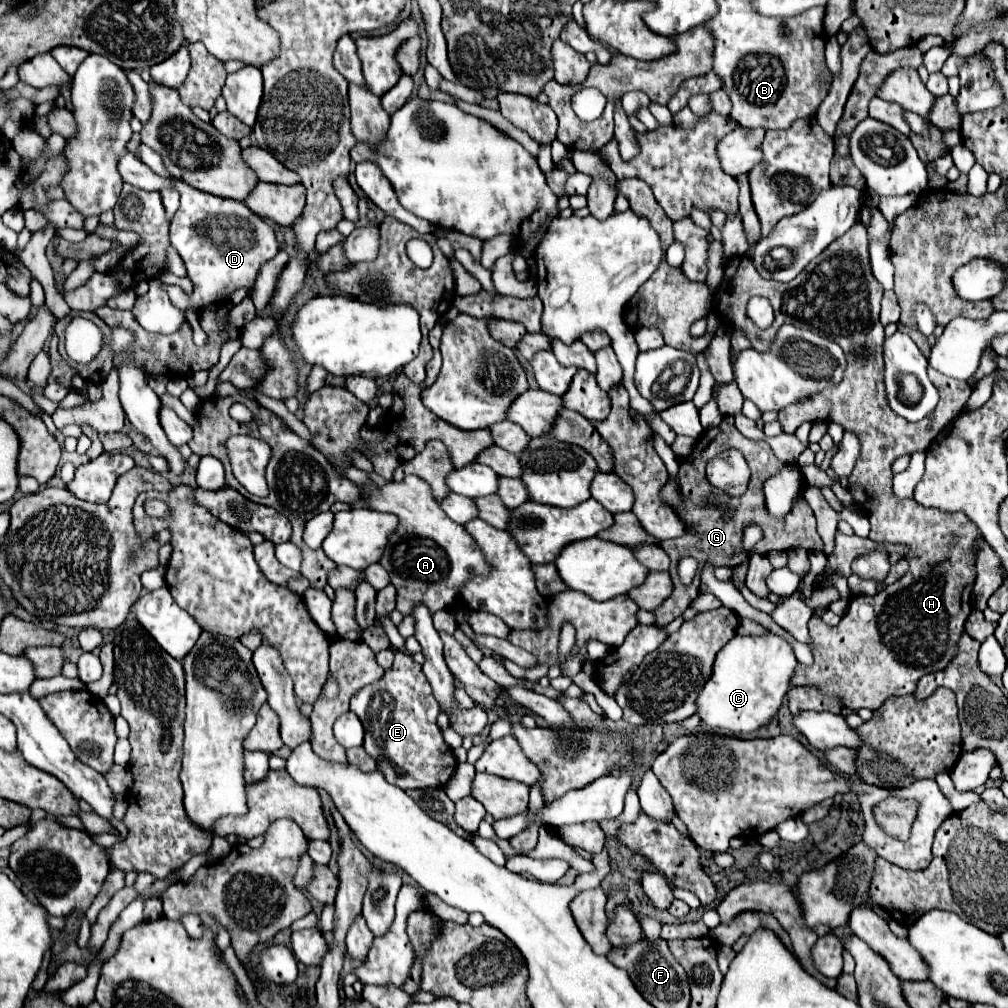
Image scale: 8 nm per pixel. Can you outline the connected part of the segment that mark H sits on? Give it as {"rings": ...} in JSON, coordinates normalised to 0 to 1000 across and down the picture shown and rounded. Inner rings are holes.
{"rings":[[[856,222],[844,224],[834,236],[830,236],[813,256],[809,256],[789,278],[781,282],[781,288],[773,288],[773,280],[769,278],[757,278],[749,264],[745,262],[743,256],[727,256],[723,262],[723,268],[727,268],[727,278],[725,278],[725,304],[721,306],[721,321],[727,319],[729,325],[737,325],[741,333],[745,335],[749,347],[761,349],[765,345],[765,339],[773,325],[777,321],[787,321],[797,327],[809,327],[811,331],[816,331],[830,339],[838,353],[840,353],[840,365],[836,369],[836,377],[832,383],[818,385],[805,395],[799,395],[791,401],[783,401],[773,409],[773,419],[781,431],[787,431],[795,419],[809,419],[809,417],[818,417],[818,419],[830,419],[838,427],[844,427],[852,433],[854,437],[854,452],[848,460],[846,474],[842,474],[842,488],[846,490],[848,498],[856,504],[862,506],[862,518],[864,518],[864,528],[862,534],[868,538],[894,538],[900,540],[906,548],[906,554],[902,554],[902,567],[890,575],[888,579],[880,581],[874,589],[868,591],[846,591],[842,597],[842,603],[834,617],[829,621],[820,621],[813,611],[807,611],[803,615],[803,631],[805,631],[805,647],[807,647],[807,659],[797,661],[793,659],[785,671],[787,681],[813,681],[820,688],[830,688],[836,694],[836,700],[850,706],[852,702],[862,702],[870,704],[882,690],[898,690],[906,688],[908,677],[922,667],[936,665],[939,657],[947,651],[951,629],[955,627],[955,619],[963,607],[963,585],[967,577],[967,546],[969,538],[973,536],[973,530],[969,522],[957,512],[957,510],[939,510],[934,506],[918,504],[912,502],[908,496],[892,496],[886,490],[886,468],[884,468],[884,458],[888,458],[896,450],[906,450],[906,448],[916,448],[920,440],[928,437],[928,433],[947,417],[947,411],[955,407],[963,385],[955,377],[941,375],[934,369],[921,364],[921,374],[932,387],[932,401],[930,405],[916,415],[914,419],[900,419],[898,415],[892,415],[880,401],[880,391],[878,391],[878,379],[876,379],[876,339],[878,339],[878,329],[872,319],[872,302],[876,294],[874,282],[866,276],[864,264],[862,264],[862,238],[860,238],[860,228]],[[745,294],[759,294],[767,308],[769,308],[769,319],[761,325],[755,327],[751,325],[745,317],[741,317],[741,300]]]}

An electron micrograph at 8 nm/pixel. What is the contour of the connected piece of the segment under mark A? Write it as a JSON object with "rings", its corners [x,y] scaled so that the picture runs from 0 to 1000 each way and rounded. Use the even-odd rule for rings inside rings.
{"rings":[[[406,472],[400,478],[386,478],[382,484],[368,488],[364,502],[388,508],[396,514],[396,524],[386,534],[376,558],[386,567],[388,579],[394,585],[394,605],[398,609],[408,609],[412,599],[422,599],[428,609],[445,603],[451,605],[449,601],[457,597],[459,579],[487,565],[473,538],[463,530],[461,522],[449,518],[439,508],[422,476]]]}

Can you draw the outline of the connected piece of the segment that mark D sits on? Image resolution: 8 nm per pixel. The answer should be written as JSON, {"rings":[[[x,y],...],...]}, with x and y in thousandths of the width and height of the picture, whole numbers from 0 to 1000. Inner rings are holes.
{"rings":[[[130,151],[118,159],[118,173],[134,187],[162,188],[164,185],[174,185],[178,188],[180,204],[170,218],[168,236],[186,266],[186,276],[191,280],[193,288],[189,292],[189,304],[195,308],[207,304],[209,300],[225,298],[225,294],[239,284],[251,286],[257,266],[277,250],[271,226],[251,212],[241,200],[209,194],[186,185],[180,179],[174,181],[162,177]]]}

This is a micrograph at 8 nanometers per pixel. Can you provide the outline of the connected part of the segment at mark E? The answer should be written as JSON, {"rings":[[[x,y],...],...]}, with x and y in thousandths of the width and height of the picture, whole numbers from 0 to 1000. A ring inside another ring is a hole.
{"rings":[[[394,647],[392,649],[392,657],[386,665],[382,665],[382,669],[372,675],[366,681],[360,681],[352,692],[348,692],[348,706],[356,710],[356,714],[360,716],[362,722],[362,744],[364,748],[368,748],[374,756],[374,760],[382,766],[384,776],[406,784],[406,780],[410,782],[426,782],[426,780],[441,780],[447,772],[447,768],[451,766],[451,750],[449,744],[441,738],[439,728],[434,720],[434,710],[436,710],[436,698],[432,696],[432,690],[428,688],[428,681],[424,677],[424,673],[418,667],[418,659],[410,657],[406,651]]]}

